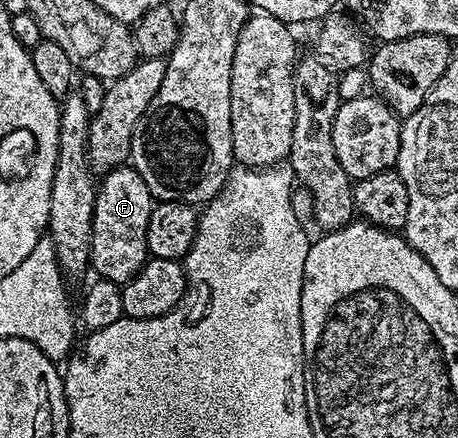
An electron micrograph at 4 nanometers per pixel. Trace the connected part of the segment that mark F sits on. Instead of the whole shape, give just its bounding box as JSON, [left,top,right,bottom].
[89,165,155,285]

